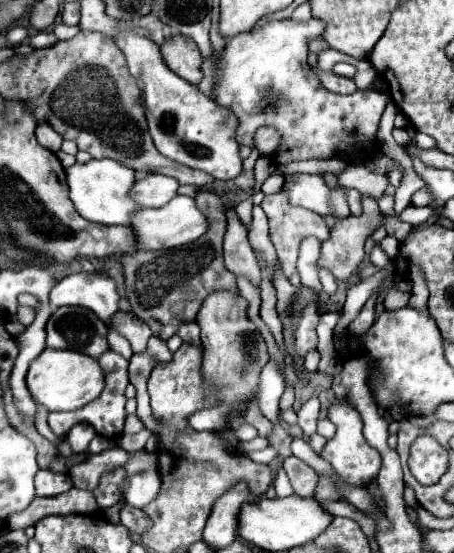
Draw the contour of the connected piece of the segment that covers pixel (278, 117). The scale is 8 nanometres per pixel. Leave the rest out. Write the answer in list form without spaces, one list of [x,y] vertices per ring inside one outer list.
[[[286,19],[286,21],[270,21],[270,23],[262,25],[262,27],[256,27],[256,29],[248,31],[248,33],[240,33],[240,35],[236,35],[236,37],[226,39],[226,45],[224,45],[222,53],[220,53],[220,55],[216,57],[216,61],[214,61],[214,77],[216,77],[216,79],[214,79],[214,89],[212,89],[214,93],[212,93],[212,97],[214,97],[214,101],[216,101],[218,105],[228,107],[228,109],[232,109],[232,111],[236,113],[236,117],[238,117],[238,121],[240,121],[240,125],[242,125],[242,145],[254,147],[254,133],[256,133],[258,127],[274,127],[274,129],[278,129],[280,135],[282,135],[282,141],[280,141],[280,145],[278,145],[278,149],[274,151],[274,155],[280,157],[280,155],[284,155],[284,153],[290,153],[290,161],[276,161],[276,163],[282,165],[282,167],[286,167],[286,163],[292,163],[292,161],[308,161],[308,159],[328,161],[328,159],[336,159],[336,157],[342,157],[344,153],[350,153],[350,149],[354,149],[354,147],[356,147],[356,155],[358,155],[358,151],[364,151],[364,145],[366,145],[366,151],[374,151],[374,155],[376,155],[376,151],[378,151],[378,149],[376,149],[376,137],[372,137],[372,135],[378,133],[380,117],[382,117],[384,107],[386,107],[386,103],[388,103],[390,99],[388,99],[386,93],[378,93],[376,89],[356,91],[356,93],[352,93],[352,95],[336,95],[336,93],[326,91],[326,89],[320,85],[320,81],[316,79],[312,67],[310,67],[308,61],[306,61],[306,55],[308,55],[308,37],[310,37],[310,39],[316,39],[316,37],[322,35],[322,31],[324,31],[324,21],[320,21],[320,19],[310,19],[310,21],[304,21],[304,23],[298,23],[298,21],[292,21],[292,19]]]

